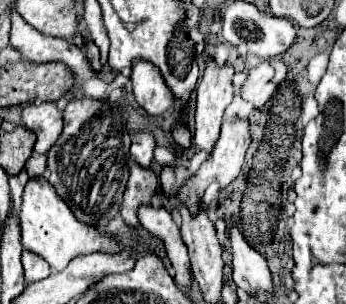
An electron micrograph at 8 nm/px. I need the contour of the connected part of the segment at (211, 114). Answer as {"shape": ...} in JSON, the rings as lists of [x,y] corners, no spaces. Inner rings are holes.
{"shape":[[[208,57],[204,75],[196,87],[196,131],[194,143],[210,151],[220,135],[222,113],[234,97],[232,87],[234,67],[230,63],[216,65],[212,57]]]}

